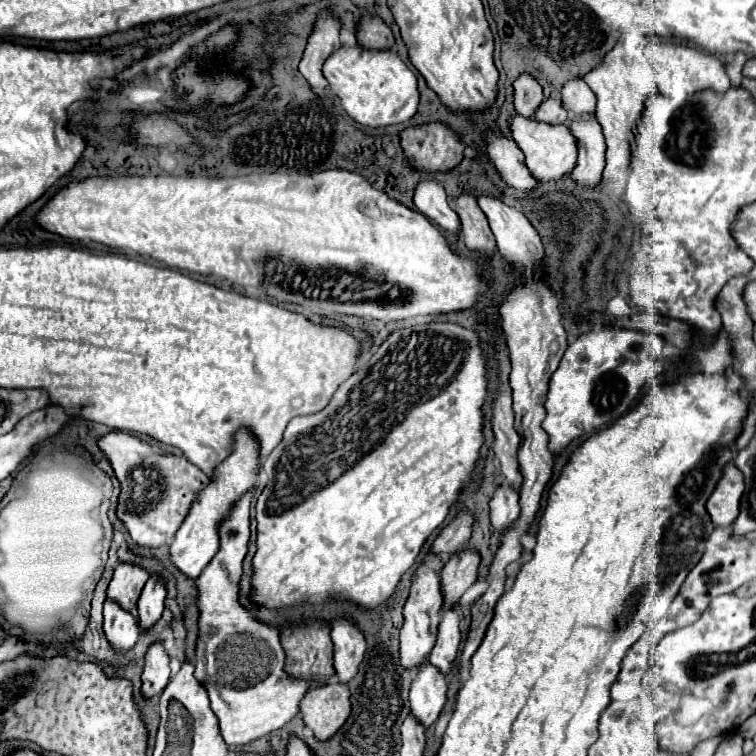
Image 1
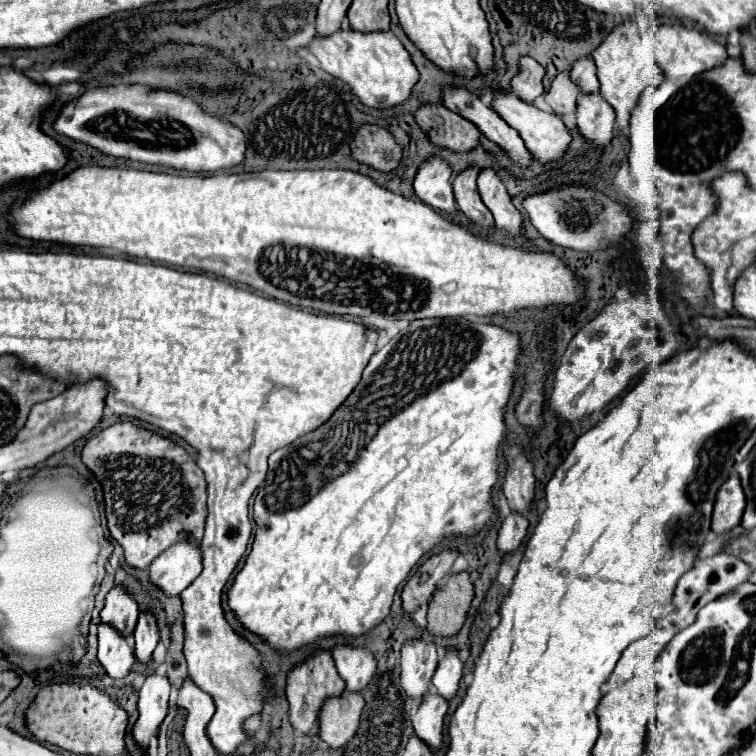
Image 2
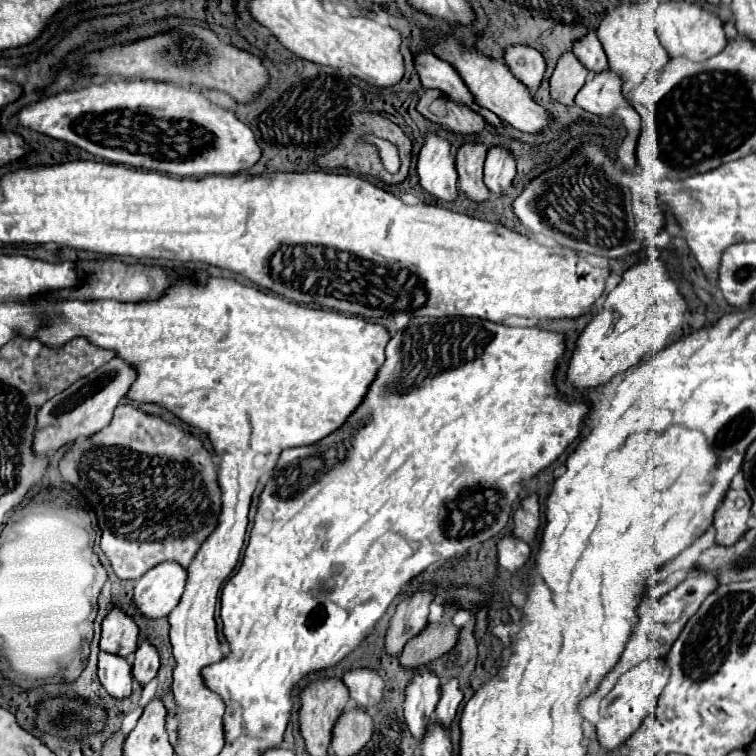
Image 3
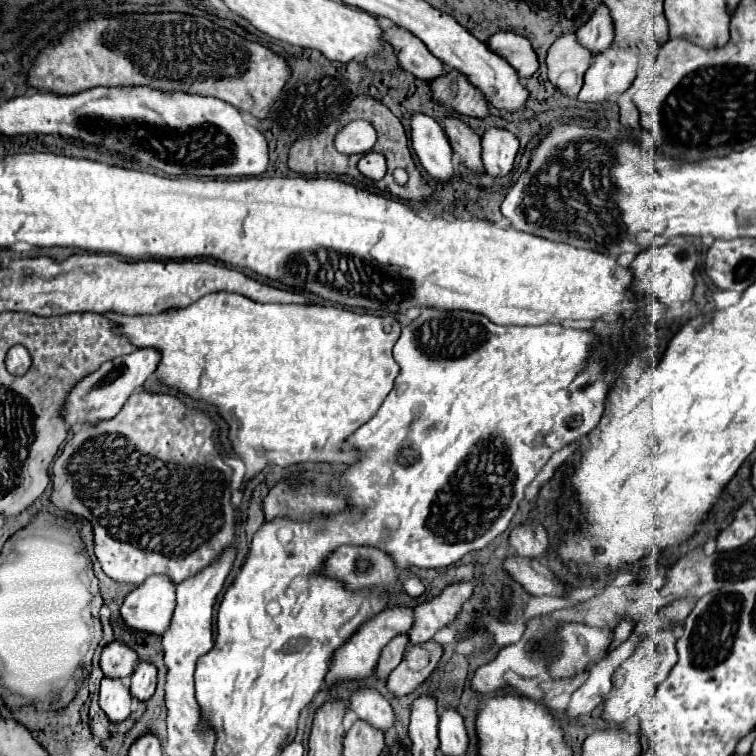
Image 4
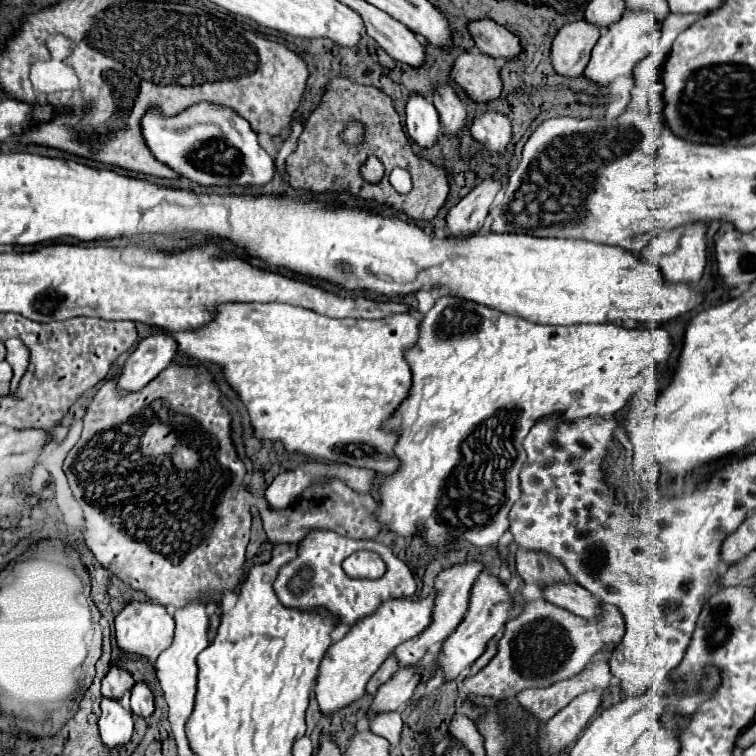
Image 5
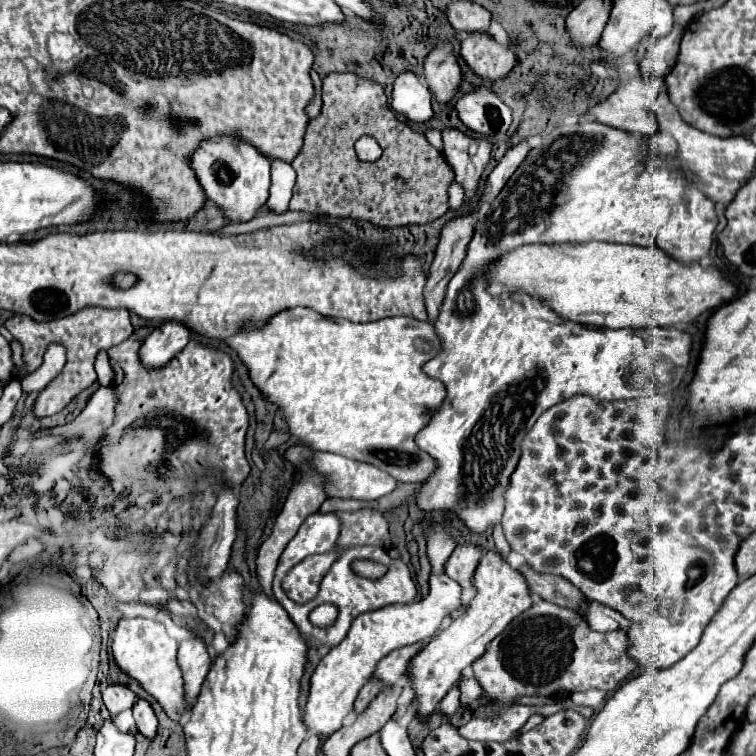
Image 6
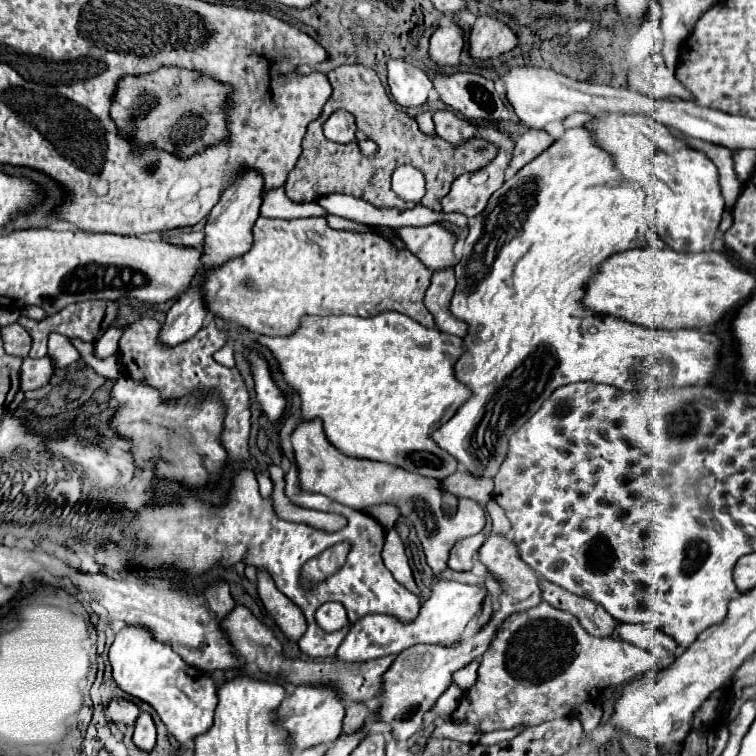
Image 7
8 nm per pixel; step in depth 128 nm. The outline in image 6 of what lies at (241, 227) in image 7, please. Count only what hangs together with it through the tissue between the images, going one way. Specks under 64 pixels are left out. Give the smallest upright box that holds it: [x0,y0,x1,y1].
[192,136,270,222]

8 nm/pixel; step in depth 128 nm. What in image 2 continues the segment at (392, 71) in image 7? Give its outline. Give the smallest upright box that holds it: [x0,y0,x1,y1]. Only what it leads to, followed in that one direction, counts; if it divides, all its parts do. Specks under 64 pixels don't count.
[414,156,456,212]

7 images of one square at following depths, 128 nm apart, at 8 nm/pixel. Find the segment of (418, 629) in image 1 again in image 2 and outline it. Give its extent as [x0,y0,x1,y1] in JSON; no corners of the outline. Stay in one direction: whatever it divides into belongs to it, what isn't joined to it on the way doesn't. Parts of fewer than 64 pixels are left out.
[402,636,438,700]

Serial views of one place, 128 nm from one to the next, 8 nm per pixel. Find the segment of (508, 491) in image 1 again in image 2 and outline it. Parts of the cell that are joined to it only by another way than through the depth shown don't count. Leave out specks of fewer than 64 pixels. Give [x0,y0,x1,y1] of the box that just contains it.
[498,512,528,554]

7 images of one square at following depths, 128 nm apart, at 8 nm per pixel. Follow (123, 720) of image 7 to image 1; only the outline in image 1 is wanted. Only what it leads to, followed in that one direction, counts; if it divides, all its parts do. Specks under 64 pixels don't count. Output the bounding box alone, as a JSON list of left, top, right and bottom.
[106,564,148,612]

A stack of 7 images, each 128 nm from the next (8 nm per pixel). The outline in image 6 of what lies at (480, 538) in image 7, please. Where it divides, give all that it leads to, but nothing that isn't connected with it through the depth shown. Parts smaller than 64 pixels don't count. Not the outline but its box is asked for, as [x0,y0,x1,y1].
[446,544,484,586]

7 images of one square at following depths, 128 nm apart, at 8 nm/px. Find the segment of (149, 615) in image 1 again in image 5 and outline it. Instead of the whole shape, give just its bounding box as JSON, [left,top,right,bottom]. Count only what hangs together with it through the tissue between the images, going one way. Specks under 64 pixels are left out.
[132,682,154,718]

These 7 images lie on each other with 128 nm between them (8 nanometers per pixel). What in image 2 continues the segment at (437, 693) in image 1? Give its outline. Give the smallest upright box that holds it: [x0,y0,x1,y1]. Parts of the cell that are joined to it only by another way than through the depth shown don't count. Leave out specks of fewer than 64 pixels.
[412,692,448,750]

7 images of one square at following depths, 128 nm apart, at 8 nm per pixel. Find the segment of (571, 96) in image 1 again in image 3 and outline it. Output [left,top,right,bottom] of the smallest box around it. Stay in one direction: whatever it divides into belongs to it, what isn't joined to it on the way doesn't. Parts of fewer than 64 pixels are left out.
[572,30,608,72]

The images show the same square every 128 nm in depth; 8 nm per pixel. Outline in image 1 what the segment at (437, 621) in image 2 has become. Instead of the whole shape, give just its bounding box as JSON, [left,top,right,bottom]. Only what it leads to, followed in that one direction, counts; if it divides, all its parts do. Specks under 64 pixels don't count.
[440,552,480,608]

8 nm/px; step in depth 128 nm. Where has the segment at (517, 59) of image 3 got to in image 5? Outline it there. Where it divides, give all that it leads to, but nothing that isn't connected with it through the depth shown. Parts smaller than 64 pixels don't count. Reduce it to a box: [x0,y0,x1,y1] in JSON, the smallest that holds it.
[466,18,522,58]

